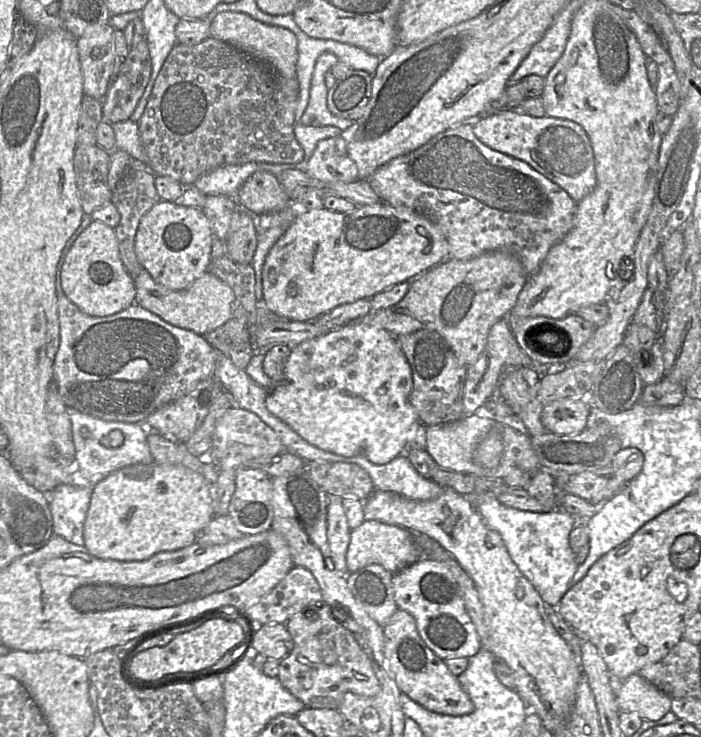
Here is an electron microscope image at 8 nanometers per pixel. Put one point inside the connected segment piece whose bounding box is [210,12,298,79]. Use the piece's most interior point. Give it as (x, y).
(276, 46)

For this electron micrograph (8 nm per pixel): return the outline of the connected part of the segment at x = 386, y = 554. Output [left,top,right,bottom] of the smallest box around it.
[346,518,423,574]

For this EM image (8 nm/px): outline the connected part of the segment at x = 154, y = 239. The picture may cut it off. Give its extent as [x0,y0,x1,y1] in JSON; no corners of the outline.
[134,200,211,291]

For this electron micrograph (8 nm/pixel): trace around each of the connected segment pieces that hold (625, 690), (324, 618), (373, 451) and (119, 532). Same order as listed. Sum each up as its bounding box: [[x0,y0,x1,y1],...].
[[616,674,672,721],[277,604,379,710],[265,321,420,465],[84,464,214,561]]

